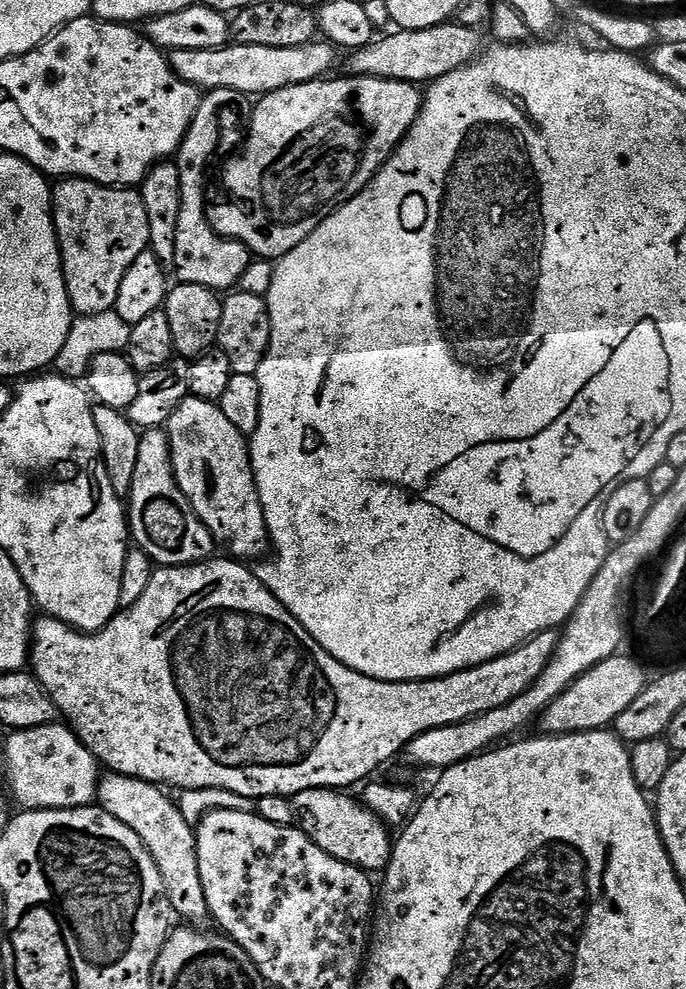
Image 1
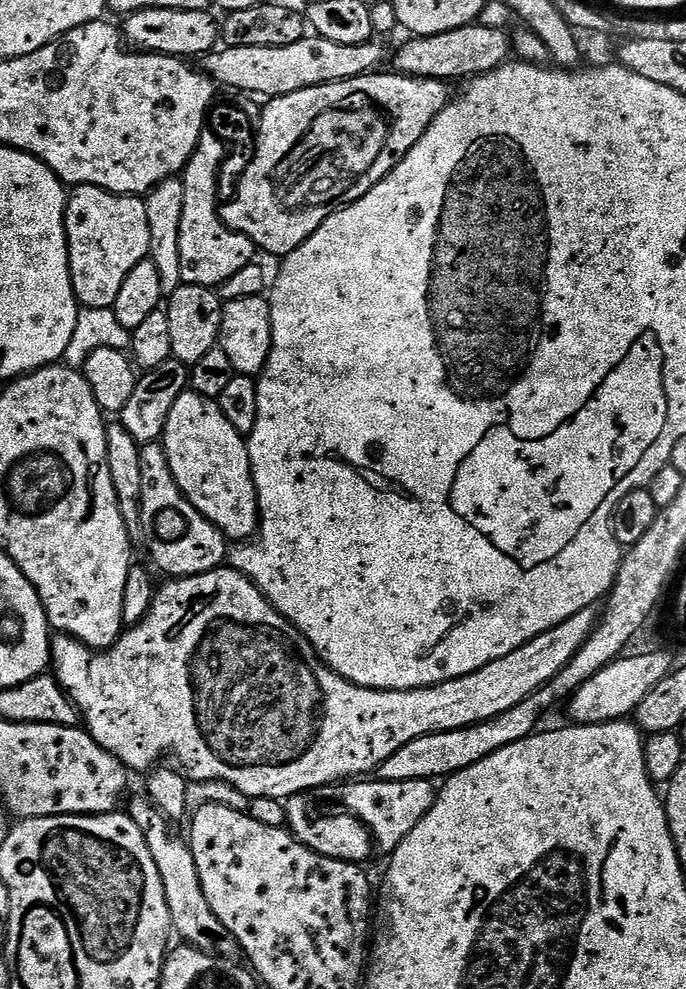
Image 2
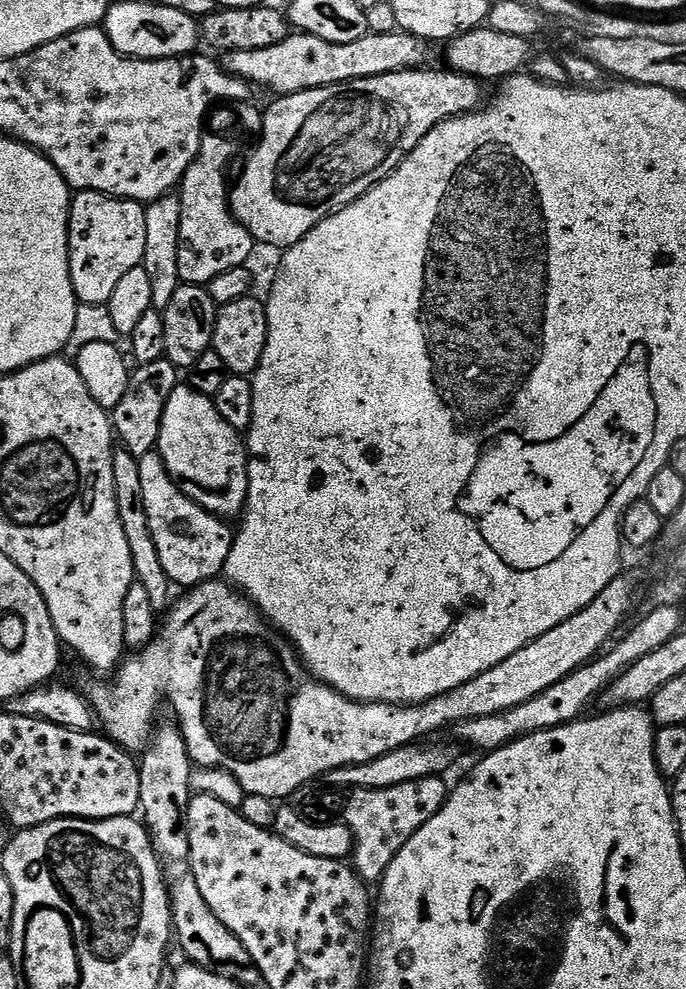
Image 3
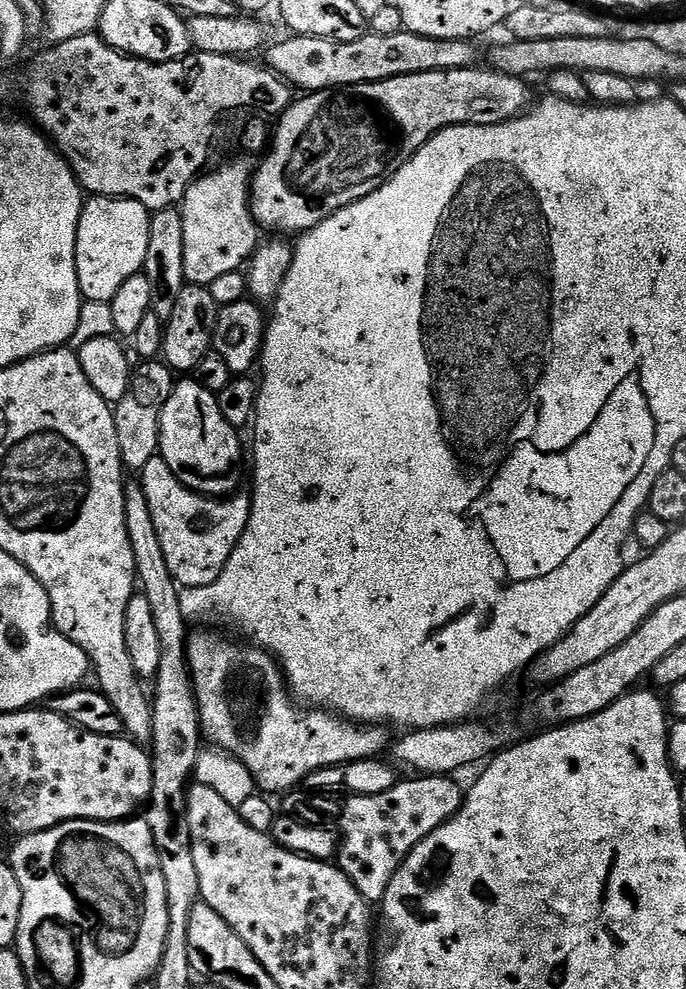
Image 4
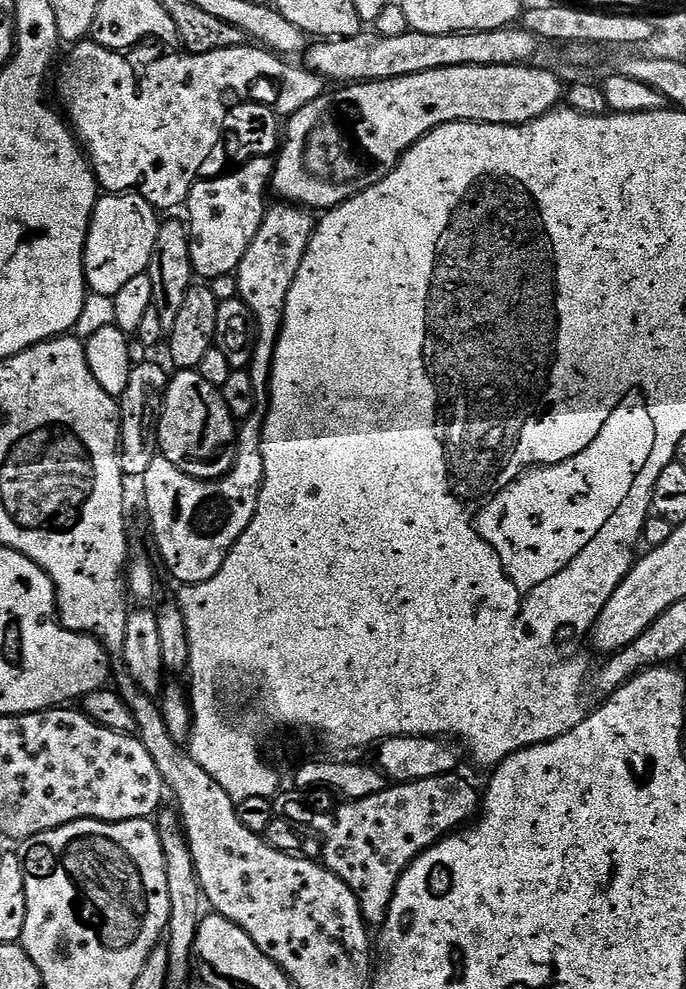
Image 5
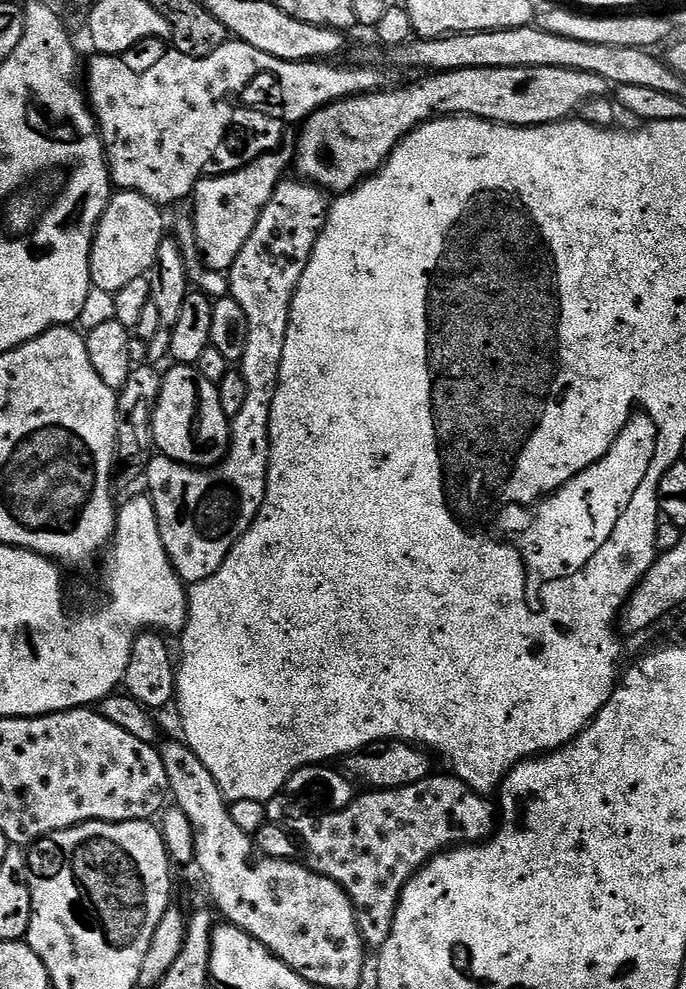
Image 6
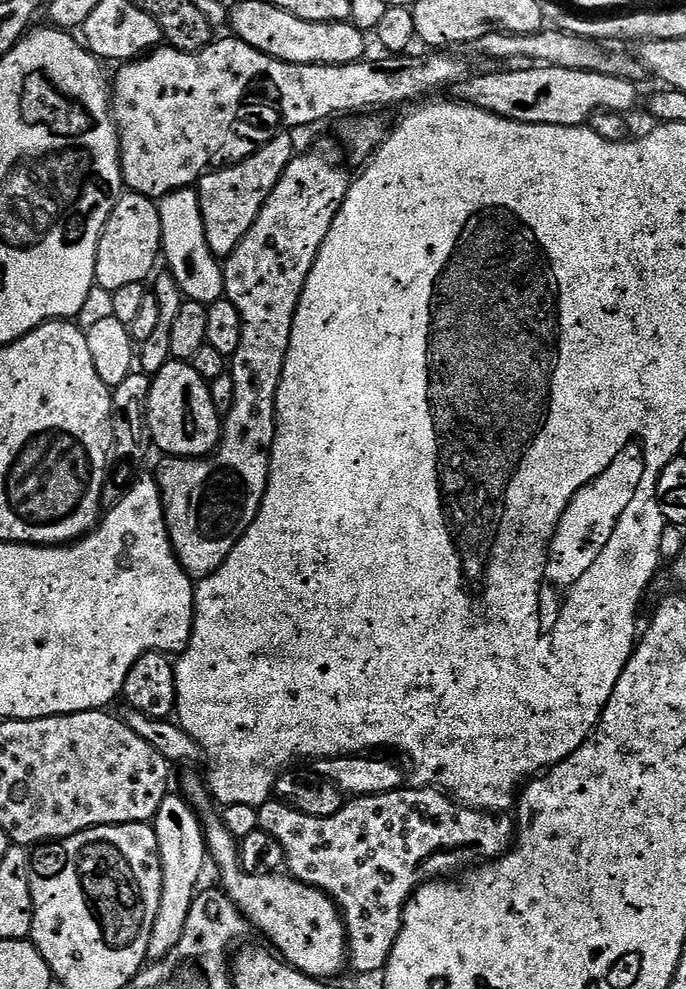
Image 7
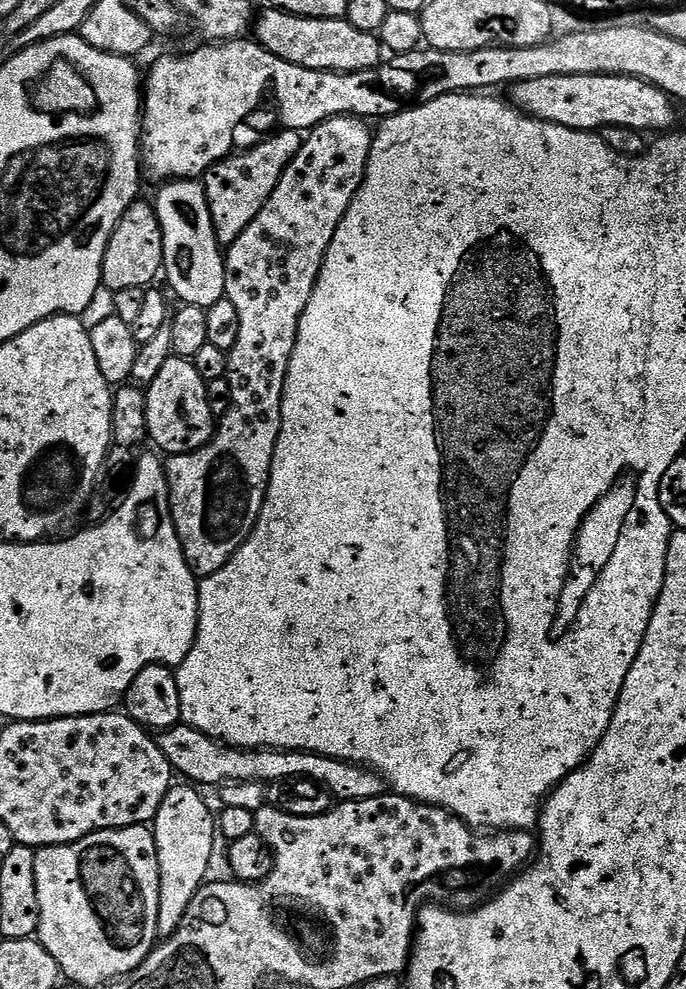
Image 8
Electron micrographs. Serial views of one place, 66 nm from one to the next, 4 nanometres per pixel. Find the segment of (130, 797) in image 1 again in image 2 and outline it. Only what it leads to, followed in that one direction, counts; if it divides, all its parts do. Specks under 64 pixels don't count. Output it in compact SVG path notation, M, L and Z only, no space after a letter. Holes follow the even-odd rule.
M141 798L133 802L129 808L126 808L127 815L132 817L132 821L142 830L146 838L146 846L150 850L150 858L154 858L154 866L158 866L158 874L162 878L162 886L166 890L166 906L170 910L170 918L175 935L181 936L183 943L190 948L197 948L211 956L217 955L221 958L231 957L231 952L237 951L238 945L236 939L228 933L226 926L218 922L214 910L210 910L210 902L206 902L206 894L202 894L202 882L198 878L198 866L194 866L194 854L187 843L184 844L178 837L172 836L170 822L160 812L159 808L147 798Z

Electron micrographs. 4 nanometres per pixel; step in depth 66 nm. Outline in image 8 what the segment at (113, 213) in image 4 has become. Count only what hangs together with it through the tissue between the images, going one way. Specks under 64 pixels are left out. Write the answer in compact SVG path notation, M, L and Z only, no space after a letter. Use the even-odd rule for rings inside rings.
M137 202L126 210L124 219L118 222L102 262L102 284L110 291L147 288L157 283L156 275L165 267L164 253L166 245L164 232L160 228L160 219L151 203Z

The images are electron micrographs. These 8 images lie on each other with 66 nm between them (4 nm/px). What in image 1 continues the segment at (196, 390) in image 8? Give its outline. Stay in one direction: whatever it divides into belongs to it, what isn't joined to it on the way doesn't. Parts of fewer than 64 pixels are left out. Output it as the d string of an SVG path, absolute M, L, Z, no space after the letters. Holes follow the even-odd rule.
M189 395L174 410L169 418L166 431L168 441L172 443L172 469L176 475L176 484L182 490L182 494L190 502L194 514L210 530L212 539L221 549L225 548L229 557L241 562L252 562L263 557L264 551L269 551L268 527L264 521L264 511L260 495L256 489L256 475L252 473L252 453L249 441L240 431L222 414L219 403L210 400L200 400L194 395Z

